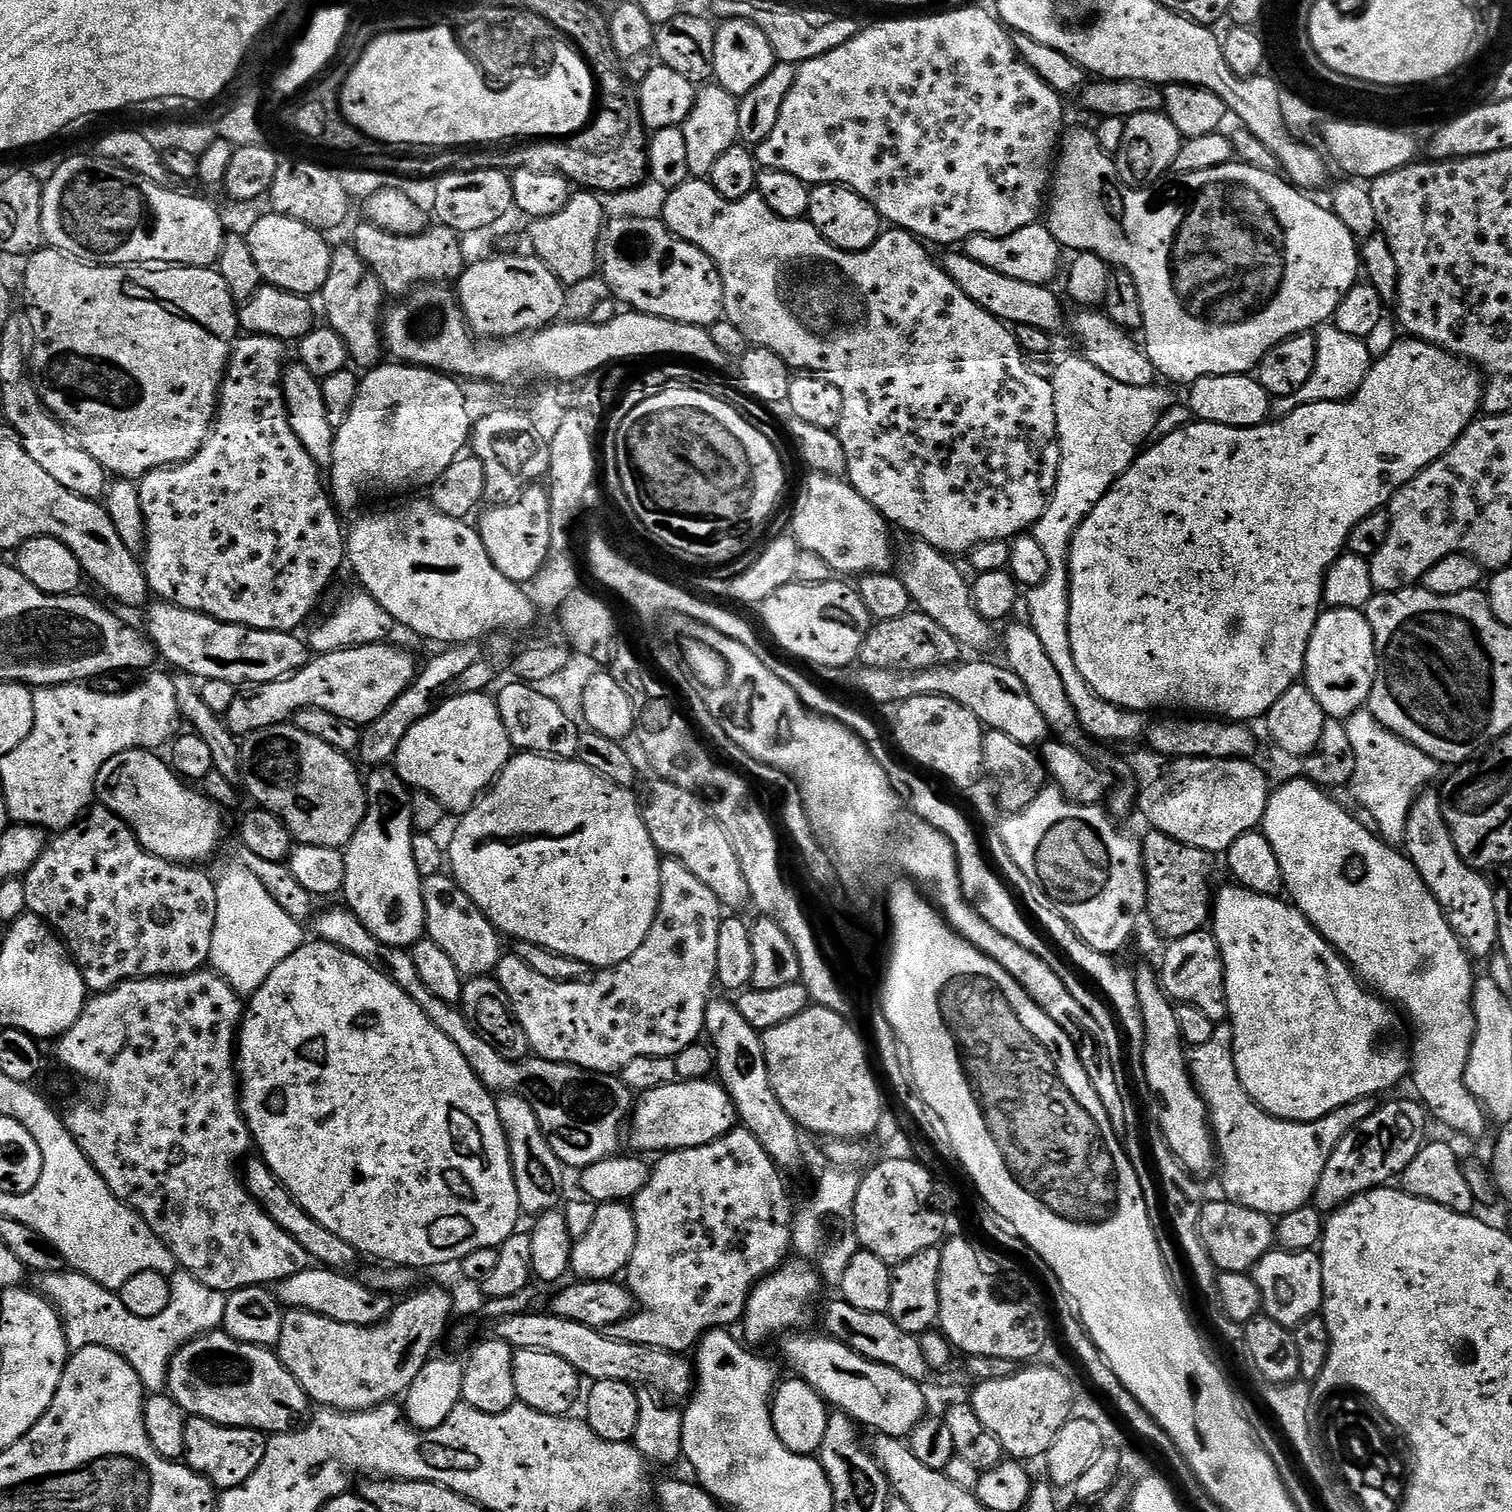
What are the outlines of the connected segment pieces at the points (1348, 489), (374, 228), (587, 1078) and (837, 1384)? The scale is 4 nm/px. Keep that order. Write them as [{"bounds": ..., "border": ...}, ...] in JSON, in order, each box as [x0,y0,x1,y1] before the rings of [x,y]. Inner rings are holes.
[{"bounds":[1069,338,1486,722],"border":[[[1400,338],[1388,355],[1373,363],[1355,396],[1343,402],[1319,400],[1316,404],[1301,404],[1293,412],[1287,413],[1281,424],[1265,422],[1259,428],[1231,428],[1221,424],[1192,422],[1188,427],[1156,442],[1160,444],[1153,443],[1147,450],[1141,451],[1112,491],[1106,493],[1092,513],[1080,521],[1070,540],[1069,630],[1074,662],[1082,678],[1101,699],[1136,712],[1147,713],[1148,708],[1185,708],[1188,714],[1203,714],[1228,722],[1253,722],[1259,716],[1260,719],[1267,717],[1274,702],[1282,698],[1291,684],[1301,679],[1308,640],[1322,611],[1324,578],[1345,551],[1352,528],[1358,526],[1362,518],[1381,511],[1399,489],[1455,444],[1465,428],[1477,419],[1485,387],[1486,380],[1481,369],[1468,361],[1451,356],[1444,349],[1435,348],[1424,340]],[[1267,484],[1272,497],[1260,496],[1260,488]],[[1216,640],[1224,648],[1216,648]]]},{"bounds":[354,222,466,298],"border":[[[361,222],[356,228],[354,246],[372,267],[372,272],[384,287],[385,293],[392,295],[393,292],[396,298],[400,298],[423,284],[459,281],[466,267],[460,240],[461,237],[452,228],[443,226],[429,227],[414,236],[395,236],[376,224]]]},{"bounds":[315,906,634,1170],"border":[[[344,906],[328,908],[325,912],[317,911],[315,922],[315,935],[319,939],[362,958],[386,974],[386,978],[395,982],[411,1000],[418,1002],[426,1018],[430,1018],[430,1022],[434,1022],[434,1026],[438,1026],[438,1030],[442,1030],[442,1034],[446,1034],[446,1038],[450,1038],[450,1042],[462,1050],[466,1062],[470,1062],[470,1070],[474,1070],[485,1088],[496,1094],[521,1096],[530,1102],[534,1114],[538,1114],[538,1126],[546,1134],[550,1150],[558,1154],[561,1164],[569,1169],[583,1170],[621,1151],[620,1131],[623,1128],[625,1131],[626,1121],[634,1107],[634,1094],[620,1081],[619,1075],[587,1072],[585,1068],[576,1068],[572,1064],[559,1064],[539,1058],[519,1062],[502,1058],[476,1033],[463,1011],[454,1010],[453,1005],[442,1002],[442,998],[434,998],[434,994],[426,990],[422,978],[418,978],[411,951],[391,948],[389,944],[374,938],[370,930],[362,926],[355,912]]]},{"bounds":[784,1336,926,1437],"border":[[[792,1336],[785,1342],[784,1360],[796,1371],[793,1373],[805,1380],[833,1409],[845,1412],[857,1425],[865,1429],[873,1428],[871,1431],[881,1436],[911,1437],[912,1431],[926,1418],[920,1384],[898,1374],[898,1370],[890,1370],[890,1366],[882,1366],[862,1358],[862,1354],[850,1350],[845,1344],[839,1344],[837,1340],[820,1336]]]}]

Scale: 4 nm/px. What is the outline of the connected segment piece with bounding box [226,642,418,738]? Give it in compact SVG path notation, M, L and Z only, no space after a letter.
M390 643L360 644L343 651L326 652L309 659L304 668L285 679L249 687L248 696L237 695L236 701L228 708L226 727L237 737L243 738L249 736L251 732L266 730L275 724L291 721L297 712L303 712L305 708L317 708L322 712L329 712L357 726L372 724L412 685L418 675L415 658Z

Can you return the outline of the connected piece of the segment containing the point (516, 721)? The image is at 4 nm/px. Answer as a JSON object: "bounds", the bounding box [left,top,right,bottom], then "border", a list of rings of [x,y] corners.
{"bounds":[498,682,581,760],"border":[[[513,682],[498,697],[502,722],[513,749],[539,752],[541,756],[555,756],[557,760],[570,760],[579,753],[581,729],[562,714],[557,702],[538,694],[531,683]]]}

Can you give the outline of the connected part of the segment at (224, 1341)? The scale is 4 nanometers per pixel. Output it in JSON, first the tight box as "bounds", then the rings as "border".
{"bounds":[166,1330,309,1434],"border":[[[217,1330],[207,1336],[199,1336],[196,1340],[181,1343],[171,1353],[170,1359],[166,1388],[189,1417],[201,1416],[203,1420],[224,1424],[227,1428],[254,1428],[265,1434],[279,1434],[293,1431],[301,1423],[300,1416],[309,1415],[308,1396],[284,1369],[284,1363],[272,1348],[243,1344],[227,1336],[223,1330]]]}

